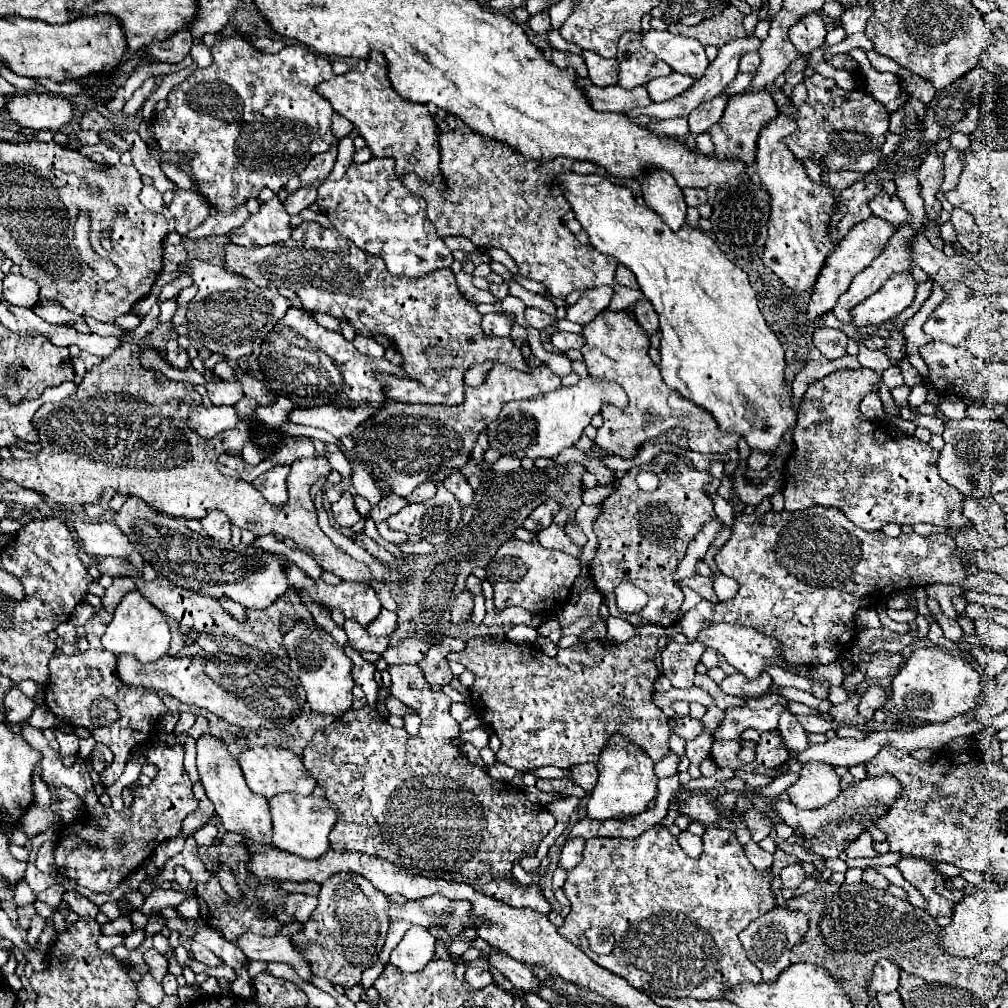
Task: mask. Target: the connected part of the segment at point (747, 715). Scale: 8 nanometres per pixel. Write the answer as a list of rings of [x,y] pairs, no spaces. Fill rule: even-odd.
[[[770,692],[764,698],[750,698],[744,708],[726,710],[726,718],[714,730],[714,736],[718,740],[728,740],[728,738],[738,740],[742,730],[746,728],[764,730],[764,732],[776,730],[782,712],[790,712],[790,708],[788,708],[788,698],[778,692]]]

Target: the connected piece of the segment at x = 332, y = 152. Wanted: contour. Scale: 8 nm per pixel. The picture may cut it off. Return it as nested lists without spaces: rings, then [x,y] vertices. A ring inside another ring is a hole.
[[[332,144],[328,152],[316,154],[316,156],[308,162],[308,166],[304,168],[304,172],[300,174],[302,186],[304,186],[304,184],[310,184],[310,182],[314,182],[314,180],[318,180],[318,178],[326,178],[326,176],[330,174],[330,170],[332,170],[332,164],[336,162],[336,154],[338,154],[338,146],[336,146],[336,144]]]

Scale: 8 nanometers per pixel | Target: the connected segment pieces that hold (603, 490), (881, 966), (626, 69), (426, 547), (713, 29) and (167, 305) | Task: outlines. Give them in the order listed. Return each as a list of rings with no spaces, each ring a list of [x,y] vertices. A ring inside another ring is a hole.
[[[598,486],[598,488],[592,488],[592,490],[584,490],[582,500],[584,500],[584,504],[596,504],[596,502],[604,500],[604,496],[608,492],[610,492],[610,486]]]
[[[880,958],[874,968],[874,978],[868,986],[872,992],[894,992],[898,988],[902,968],[888,958]]]
[[[624,32],[624,36],[618,42],[616,58],[620,62],[618,84],[622,88],[644,86],[652,78],[668,76],[672,72],[672,68],[666,62],[658,60],[652,52],[640,46],[638,32]]]
[[[421,540],[415,544],[407,541],[401,543],[398,548],[412,548],[412,554],[434,554],[434,546],[426,540]]]
[[[728,6],[722,14],[712,16],[708,20],[700,22],[698,26],[672,24],[672,26],[668,26],[668,32],[682,34],[682,36],[688,36],[688,38],[696,38],[696,40],[702,42],[702,46],[708,46],[708,44],[724,46],[730,40],[746,36],[742,20],[744,20],[744,14],[736,6]]]
[[[168,300],[168,302],[164,302],[164,304],[160,306],[158,322],[160,322],[160,324],[168,324],[168,322],[172,320],[174,312],[176,312],[176,300]]]

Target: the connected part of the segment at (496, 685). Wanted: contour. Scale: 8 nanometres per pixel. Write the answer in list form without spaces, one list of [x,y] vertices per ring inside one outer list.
[[[472,636],[462,652],[450,654],[448,660],[462,662],[476,674],[476,682],[470,688],[470,700],[476,716],[494,730],[502,746],[496,752],[500,764],[522,770],[524,774],[540,766],[572,768],[584,762],[598,762],[600,752],[606,748],[610,736],[616,732],[642,748],[652,762],[660,762],[668,752],[670,726],[664,712],[654,706],[654,682],[660,670],[654,664],[656,636],[636,636],[624,644],[612,644],[608,640],[578,642],[572,648],[562,648],[554,658],[546,656],[538,644],[514,644],[492,642],[490,636]]]

